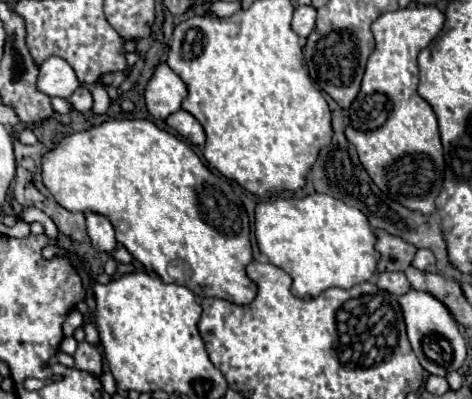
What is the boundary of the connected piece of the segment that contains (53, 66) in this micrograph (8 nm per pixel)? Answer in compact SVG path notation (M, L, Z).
M48 57L40 65L38 89L50 97L70 97L80 87L74 69L62 57Z

